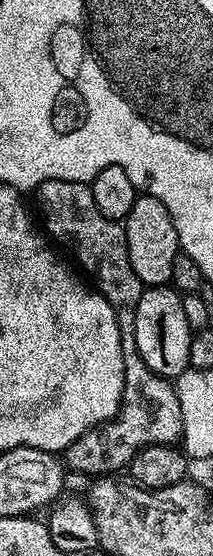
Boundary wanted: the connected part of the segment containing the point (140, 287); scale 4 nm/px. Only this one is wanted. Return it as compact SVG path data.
M51 179L35 188L34 195L36 195L37 205L40 206L40 219L44 222L45 229L62 246L69 247L72 250L73 257L84 266L85 273L89 275L87 278L94 284L95 290L99 291L100 296L115 309L116 320L120 326L122 357L124 358L124 388L120 398L120 411L117 412L114 419L82 433L82 437L78 437L78 441L74 441L62 452L63 462L69 472L81 471L84 475L92 475L91 477L108 477L113 473L120 473L116 471L122 470L123 467L125 470L131 464L132 458L143 447L153 447L163 443L179 444L184 433L182 429L182 405L178 401L178 393L173 380L163 379L158 373L154 373L154 369L150 369L150 365L146 365L146 361L142 361L142 357L136 348L136 334L134 333L136 306L146 285L140 280L138 273L134 273L134 265L130 265L130 253L126 245L123 222L107 219L102 217L102 213L98 213L98 209L94 205L91 186L86 183Z

